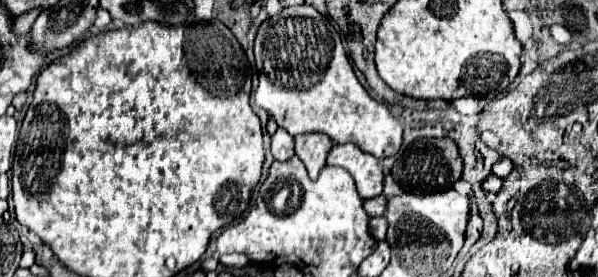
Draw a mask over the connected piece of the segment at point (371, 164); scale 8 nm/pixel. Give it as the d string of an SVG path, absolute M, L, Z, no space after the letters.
M356 144L334 146L328 154L328 164L342 166L352 174L352 178L356 182L356 190L362 200L382 194L384 172L382 172L378 160L374 156L362 152Z

